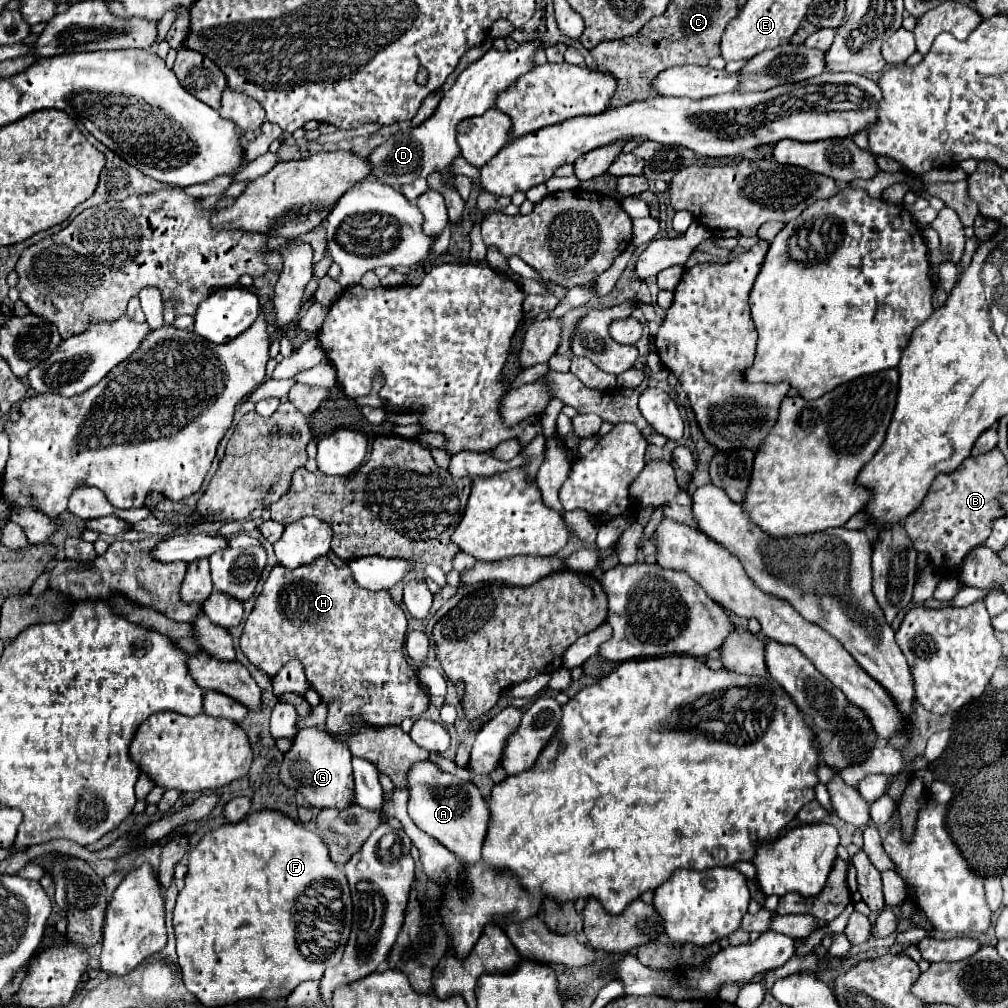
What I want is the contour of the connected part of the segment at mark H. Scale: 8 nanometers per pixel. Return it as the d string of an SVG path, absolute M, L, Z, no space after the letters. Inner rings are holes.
M320 555L312 563L296 569L276 565L270 571L246 619L240 649L268 677L274 677L292 659L302 661L310 685L316 687L322 701L328 701L328 729L348 733L352 715L360 715L368 725L400 725L406 717L416 719L428 707L428 693L420 687L412 665L406 661L404 637L406 615L388 591L366 591L358 587L348 567L336 567L326 555Z

